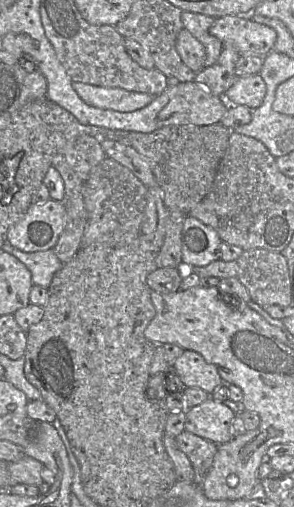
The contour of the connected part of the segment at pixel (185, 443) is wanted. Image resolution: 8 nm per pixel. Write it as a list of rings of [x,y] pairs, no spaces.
[[[187,431],[176,436],[175,442],[192,463],[195,483],[201,486],[204,475],[213,464],[218,445]]]

